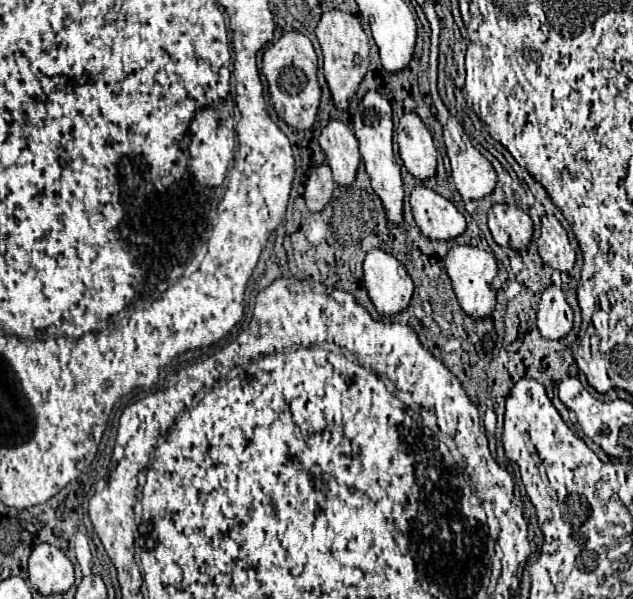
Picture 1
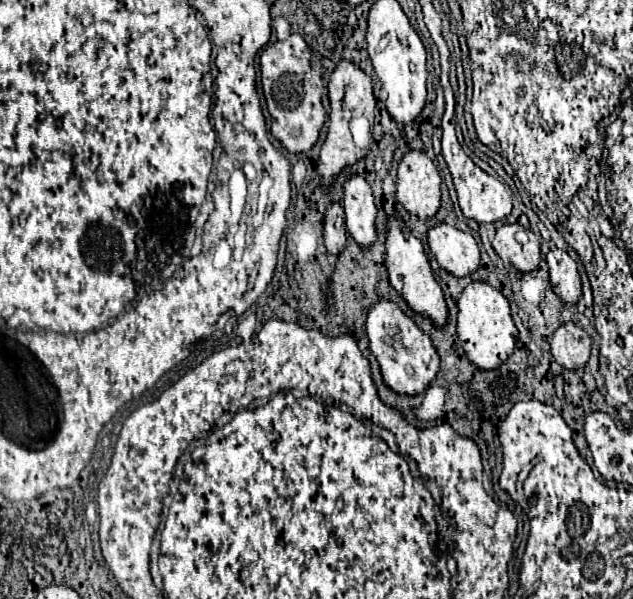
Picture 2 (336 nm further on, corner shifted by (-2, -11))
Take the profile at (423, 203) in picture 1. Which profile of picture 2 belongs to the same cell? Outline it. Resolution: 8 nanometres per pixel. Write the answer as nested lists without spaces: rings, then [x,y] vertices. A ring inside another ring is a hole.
[[[444,222],[428,230],[428,246],[440,268],[454,276],[468,276],[480,264],[480,250],[474,236]]]

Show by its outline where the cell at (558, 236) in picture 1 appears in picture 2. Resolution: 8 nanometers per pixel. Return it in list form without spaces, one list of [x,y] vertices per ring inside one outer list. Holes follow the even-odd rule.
[[[550,248],[550,252],[546,254],[546,262],[550,268],[550,284],[554,292],[564,302],[574,304],[582,294],[582,284],[580,284],[576,262],[568,256],[568,252],[558,250],[558,248]]]

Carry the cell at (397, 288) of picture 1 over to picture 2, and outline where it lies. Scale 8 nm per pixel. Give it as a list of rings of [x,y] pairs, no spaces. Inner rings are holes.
[[[378,300],[370,306],[368,310],[368,320],[366,320],[366,332],[370,340],[370,350],[376,356],[382,378],[384,382],[398,394],[418,394],[428,388],[428,384],[434,380],[438,366],[440,366],[440,356],[430,340],[418,324],[402,312],[402,308],[392,302],[392,300]]]

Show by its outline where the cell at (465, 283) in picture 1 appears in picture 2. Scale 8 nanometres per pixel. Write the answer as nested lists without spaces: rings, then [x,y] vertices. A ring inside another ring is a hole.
[[[478,280],[478,282],[470,282],[462,290],[458,298],[458,338],[466,358],[474,366],[482,370],[492,370],[498,368],[502,362],[506,362],[506,358],[514,350],[518,330],[510,316],[510,304],[498,288]]]

